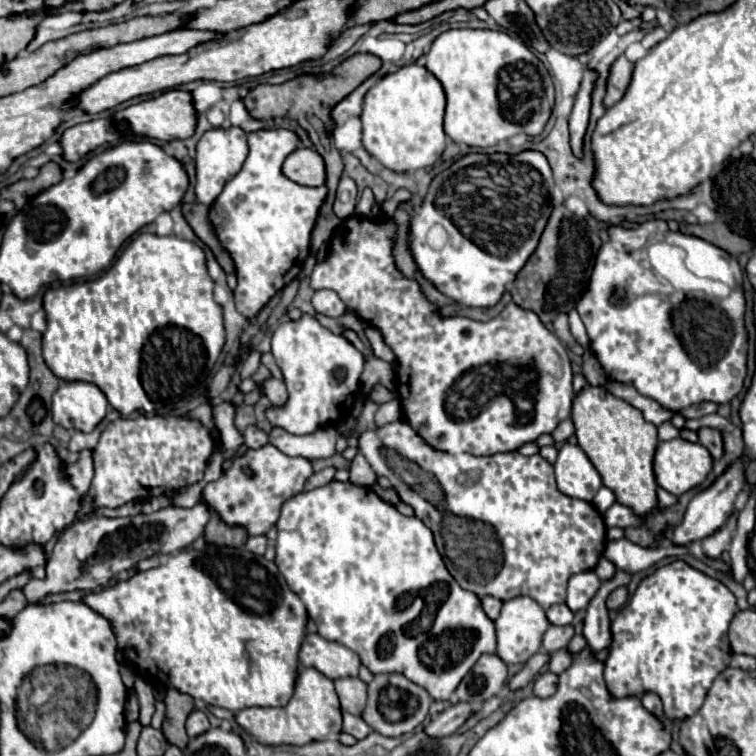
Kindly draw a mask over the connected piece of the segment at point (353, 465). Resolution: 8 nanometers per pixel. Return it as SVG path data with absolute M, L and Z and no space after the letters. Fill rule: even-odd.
M356 453L354 459L350 461L350 481L362 487L370 487L376 481L376 473L370 469L370 465L360 453Z

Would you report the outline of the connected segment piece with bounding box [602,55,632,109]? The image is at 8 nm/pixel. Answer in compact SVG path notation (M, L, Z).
M620 55L620 57L612 63L610 75L608 75L608 79L606 79L606 95L604 95L604 99L602 99L602 103L604 103L606 109L622 99L622 95L624 95L624 91L626 91L626 87L628 87L630 75L632 75L632 63L630 63L624 55Z

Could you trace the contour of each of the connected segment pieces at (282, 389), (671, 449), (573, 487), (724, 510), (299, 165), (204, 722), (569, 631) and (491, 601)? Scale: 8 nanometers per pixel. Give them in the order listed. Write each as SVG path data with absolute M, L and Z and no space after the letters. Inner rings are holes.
M274 377L262 383L262 391L264 391L264 395L270 399L270 403L272 403L272 405L276 405L276 407L284 407L284 405L286 405L286 401L288 401L286 385L284 385L282 381L274 379Z
M676 437L672 441L660 441L656 447L656 455L654 455L656 481L662 489L666 489L674 495L682 495L682 493L690 491L692 487L700 485L708 477L710 469L712 469L712 455L700 443L690 443L682 437Z
M564 443L558 453L558 461L554 463L558 489L576 499L592 501L596 491L602 487L602 479L586 453L578 445Z
M734 463L730 469L726 469L708 489L704 489L702 493L698 493L690 505L688 505L688 511L684 515L684 521L680 525L674 527L672 531L672 543L674 545L690 545L692 541L700 541L700 539L706 539L710 537L712 533L716 533L724 519L730 515L732 511L732 505L736 501L736 495L744 489L744 469L742 469L742 463Z
M300 147L294 153L290 153L284 161L282 167L284 175L292 179L298 185L308 185L308 187L320 187L326 183L326 167L324 159L320 157L318 151Z
M194 711L188 721L186 721L186 731L188 731L188 737L190 739L196 739L198 735L206 733L210 729L210 723L208 723L208 717L202 713L202 711Z
M550 625L546 635L544 635L542 649L548 651L548 653L556 653L556 651L564 649L572 637L574 637L574 627L572 625L564 625L564 627Z
M484 597L482 599L482 607L484 607L484 611L486 611L486 615L490 619L498 619L500 609L502 609L502 601L496 599L496 597Z

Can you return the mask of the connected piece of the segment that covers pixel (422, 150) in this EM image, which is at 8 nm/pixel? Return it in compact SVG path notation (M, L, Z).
M410 63L388 73L366 93L364 99L364 149L384 167L398 173L430 167L446 149L446 133L442 129L444 105L444 89L426 67Z

